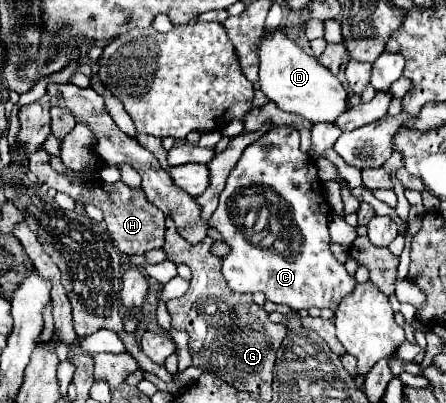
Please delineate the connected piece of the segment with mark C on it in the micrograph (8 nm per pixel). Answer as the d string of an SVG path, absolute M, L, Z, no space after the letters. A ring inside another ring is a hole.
M275 126L269 132L265 132L259 140L255 140L255 144L249 144L243 150L243 156L239 158L239 164L235 164L235 168L231 170L231 176L227 176L227 184L225 190L219 196L219 206L213 212L209 226L217 228L217 232L223 237L223 242L229 246L229 254L223 256L221 262L221 272L223 278L227 280L227 286L233 292L263 292L267 296L267 300L275 302L275 304L285 304L293 310L303 310L303 308L335 308L345 296L347 292L351 292L355 288L355 278L347 274L345 266L339 264L333 256L333 252L329 250L329 232L327 232L327 224L329 224L329 216L331 214L331 206L327 204L321 188L319 188L319 176L317 176L317 168L315 162L301 152L299 148L299 130L293 126ZM275 200L279 200L279 206L283 210L287 210L287 220L289 220L289 228L291 228L291 236L269 236L263 242L253 242L253 226L257 220L257 206L263 202L273 204Z

